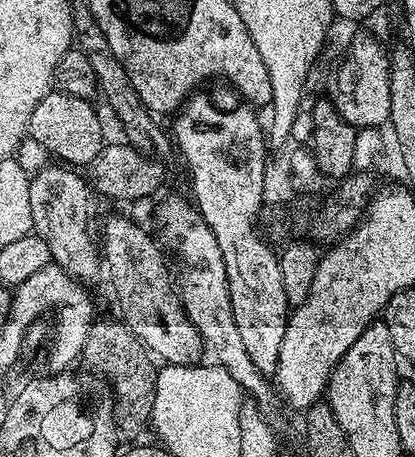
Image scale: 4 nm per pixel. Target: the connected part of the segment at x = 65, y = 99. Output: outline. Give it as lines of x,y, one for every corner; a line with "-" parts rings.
51,90
44,98
40,98
40,102
36,102
36,110
32,110
29,139
40,142
40,146
44,146
51,157
59,156
63,165
89,166
104,146
102,120
92,105
90,100
72,98
72,94

